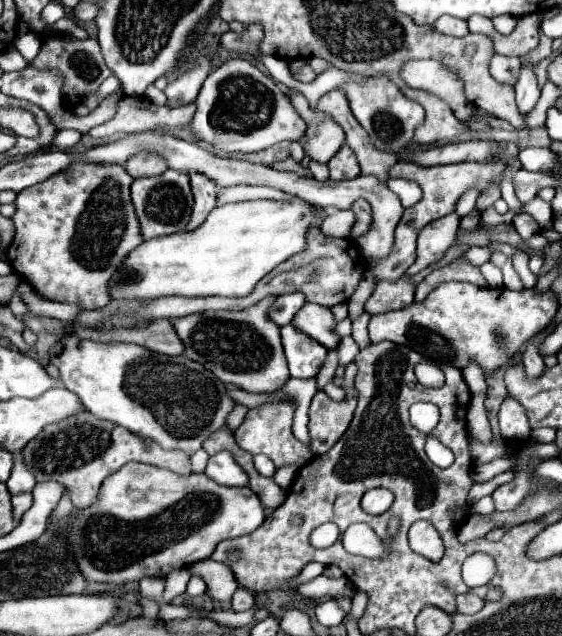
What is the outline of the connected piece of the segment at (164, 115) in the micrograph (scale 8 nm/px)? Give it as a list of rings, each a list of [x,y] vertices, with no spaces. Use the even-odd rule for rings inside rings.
[[[123,97],[117,109],[117,115],[89,131],[91,137],[109,137],[115,133],[137,133],[147,129],[159,129],[159,127],[179,127],[191,123],[195,113],[195,105],[183,105],[183,107],[159,107],[151,103],[147,97]]]

